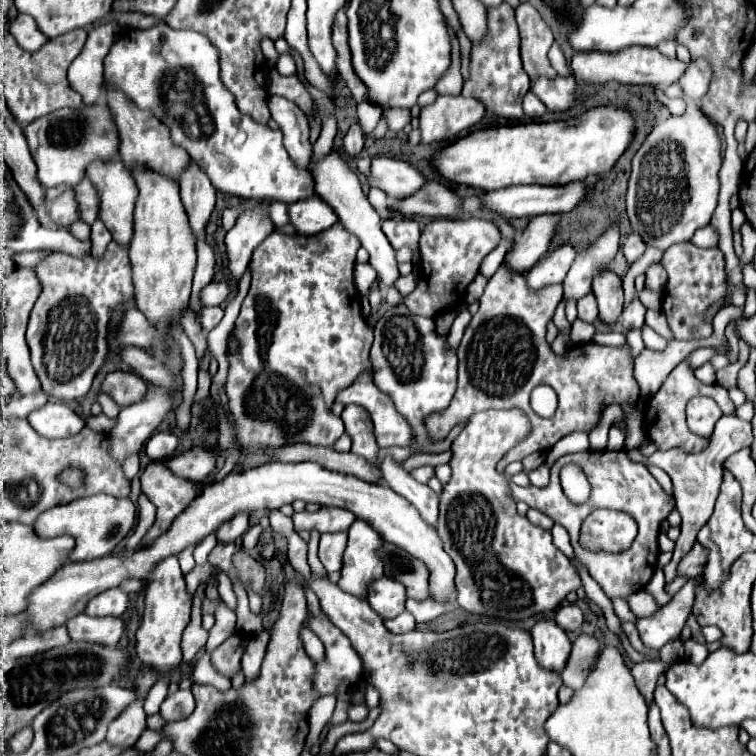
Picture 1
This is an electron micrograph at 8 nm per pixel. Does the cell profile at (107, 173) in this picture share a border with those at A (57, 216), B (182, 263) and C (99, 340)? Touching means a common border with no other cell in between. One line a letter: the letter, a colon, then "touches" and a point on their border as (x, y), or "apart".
A: apart
B: touches (134, 206)
C: touches (119, 243)

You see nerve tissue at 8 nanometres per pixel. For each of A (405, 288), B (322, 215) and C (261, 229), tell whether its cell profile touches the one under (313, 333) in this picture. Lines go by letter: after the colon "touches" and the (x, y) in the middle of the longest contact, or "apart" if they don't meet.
A: apart
B: touches (318, 232)
C: touches (258, 245)

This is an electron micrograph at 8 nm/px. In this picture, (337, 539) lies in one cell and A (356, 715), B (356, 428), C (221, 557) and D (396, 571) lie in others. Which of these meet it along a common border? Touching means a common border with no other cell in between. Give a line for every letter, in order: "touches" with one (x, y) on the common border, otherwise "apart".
A: apart
B: apart
C: apart
D: apart

